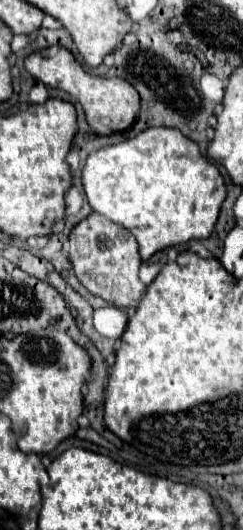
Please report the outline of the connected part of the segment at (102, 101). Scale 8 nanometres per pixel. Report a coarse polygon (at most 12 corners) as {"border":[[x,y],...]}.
{"border":[[64,47],[24,59],[36,81],[70,93],[90,129],[112,135],[140,111],[126,79],[88,75]]}

